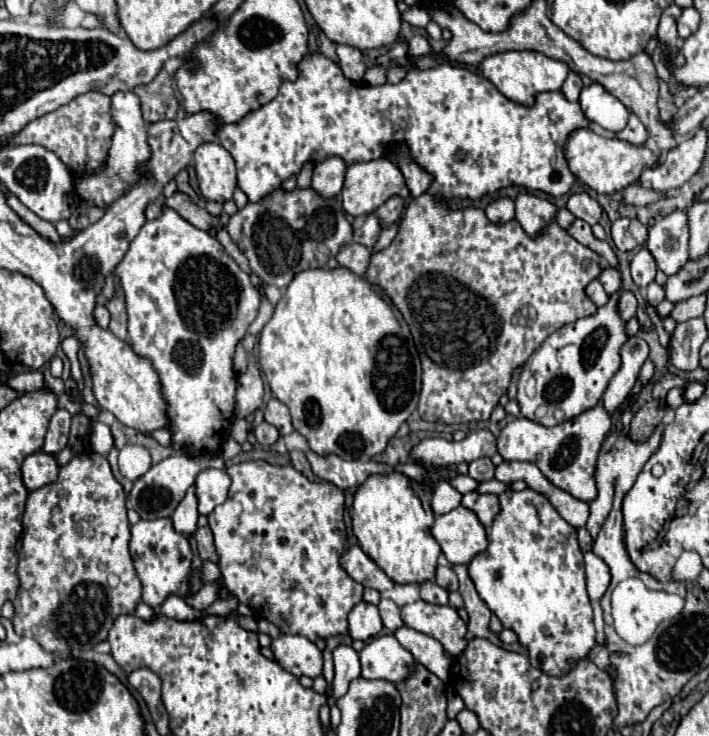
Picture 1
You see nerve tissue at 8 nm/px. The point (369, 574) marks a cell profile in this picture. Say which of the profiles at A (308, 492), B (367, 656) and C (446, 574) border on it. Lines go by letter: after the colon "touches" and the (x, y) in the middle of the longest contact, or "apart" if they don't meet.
A: touches (346, 571)
B: apart
C: apart

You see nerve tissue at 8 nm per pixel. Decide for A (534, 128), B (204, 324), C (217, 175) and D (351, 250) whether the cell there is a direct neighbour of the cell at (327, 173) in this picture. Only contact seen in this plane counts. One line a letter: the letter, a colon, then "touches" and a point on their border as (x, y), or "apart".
A: touches (332, 156)
B: apart
C: apart
D: apart

